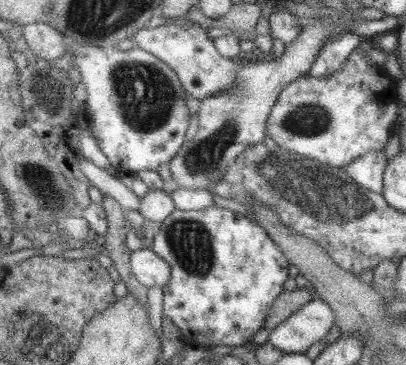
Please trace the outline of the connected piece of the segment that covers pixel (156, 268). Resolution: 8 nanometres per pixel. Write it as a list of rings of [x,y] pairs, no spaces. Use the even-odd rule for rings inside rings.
[[[138,249],[129,256],[132,275],[144,287],[162,287],[170,277],[171,269],[166,262],[156,256],[152,249]]]

